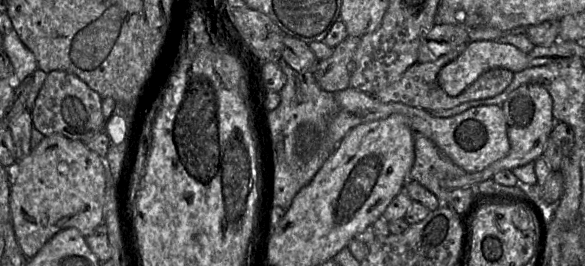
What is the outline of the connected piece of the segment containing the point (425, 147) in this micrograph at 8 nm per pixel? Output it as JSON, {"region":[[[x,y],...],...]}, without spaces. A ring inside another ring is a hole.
{"region":[[[414,132],[414,164],[409,174],[409,180],[415,180],[432,192],[441,202],[447,204],[448,193],[452,189],[445,188],[445,179],[453,179],[467,172],[454,164],[430,139],[421,133]]]}

